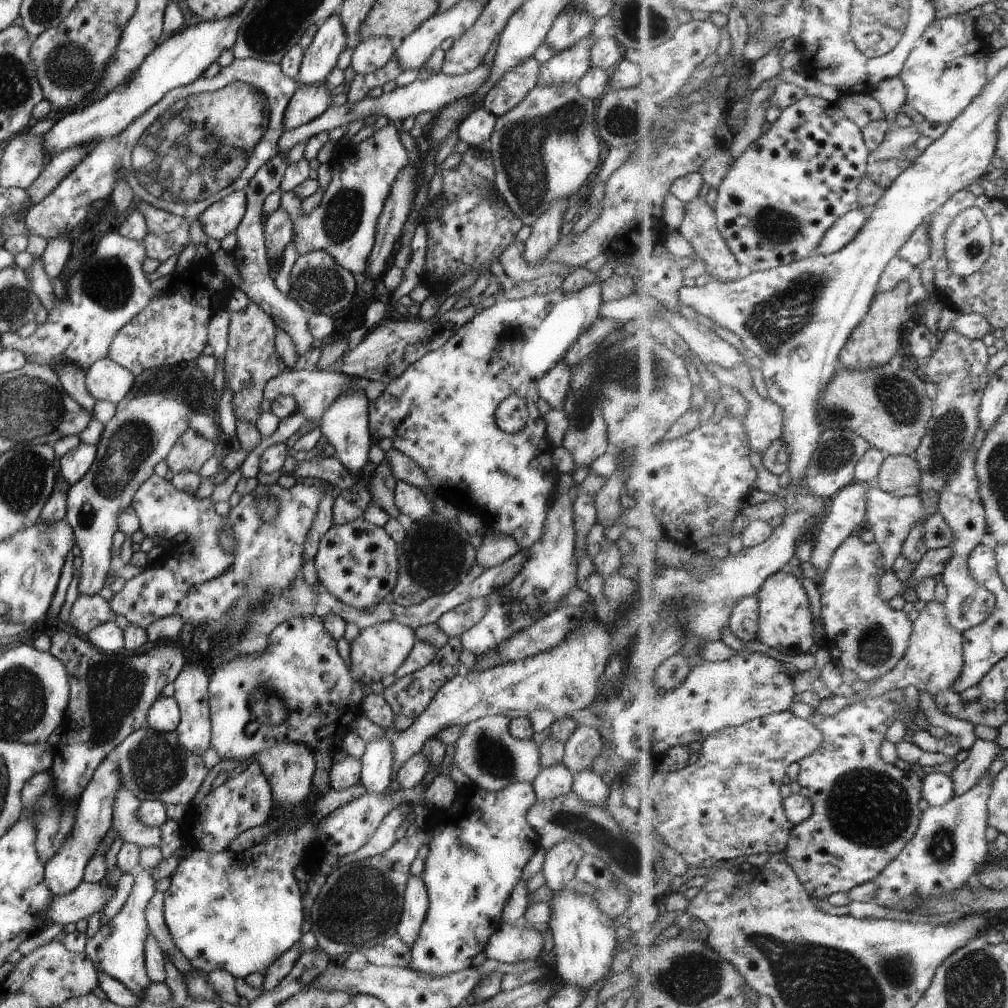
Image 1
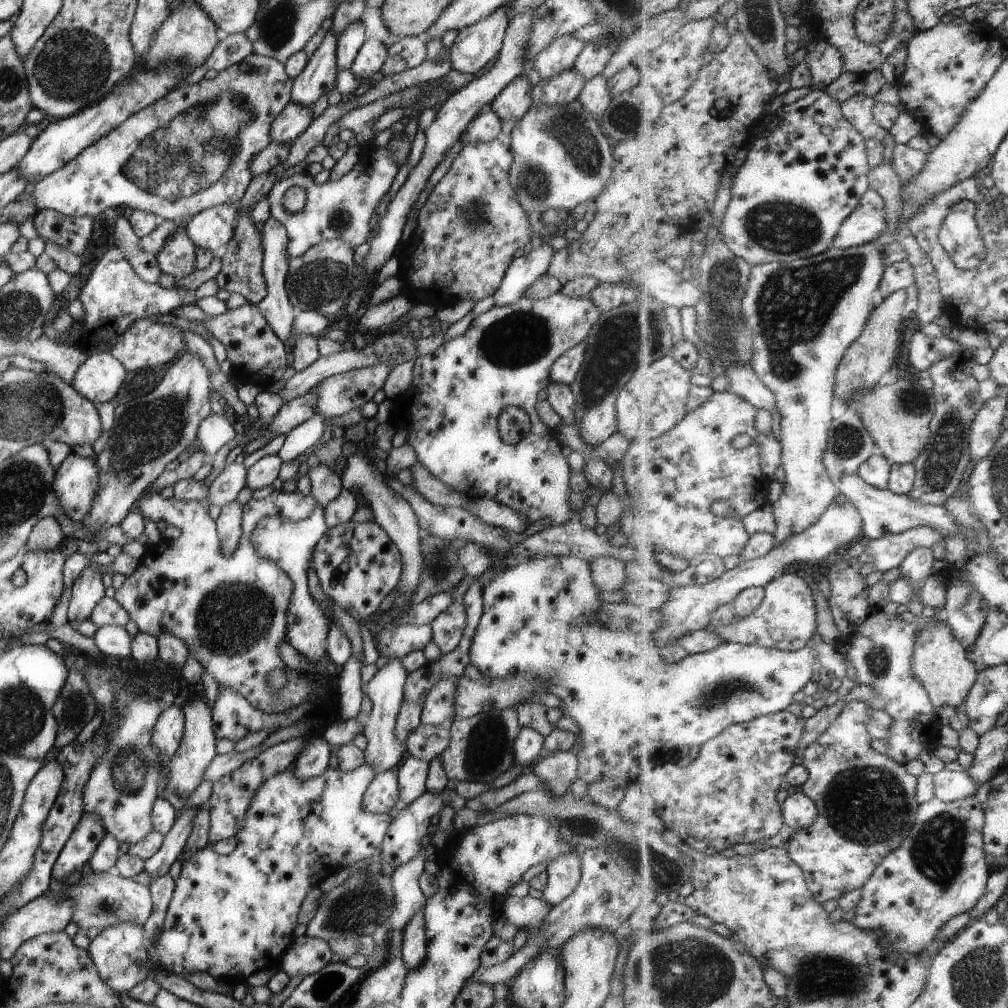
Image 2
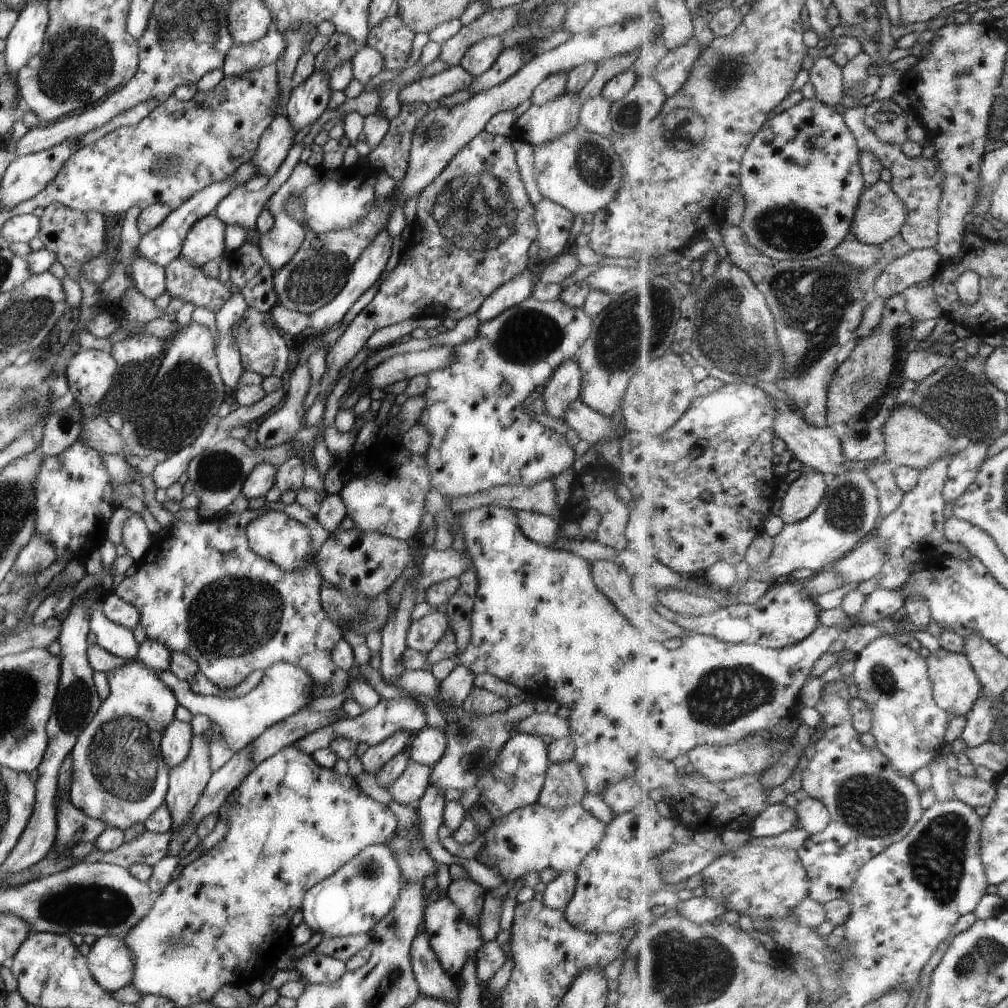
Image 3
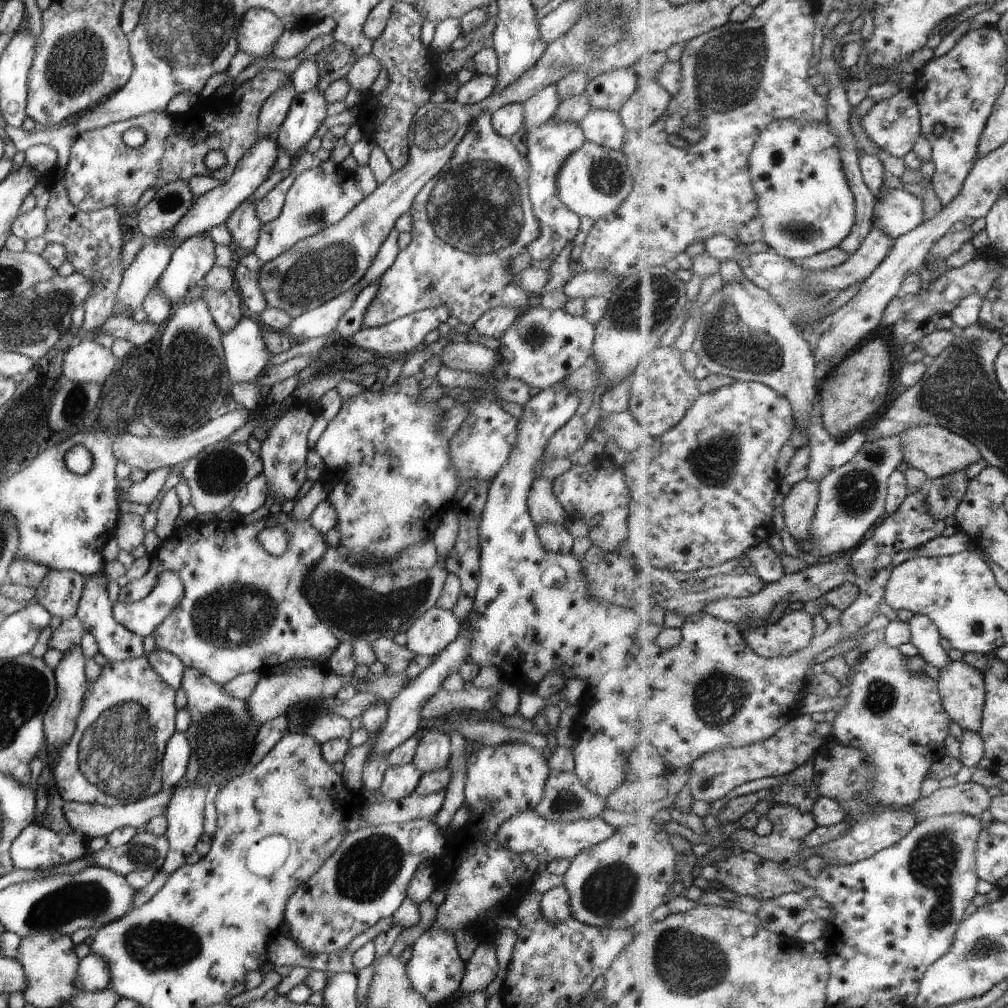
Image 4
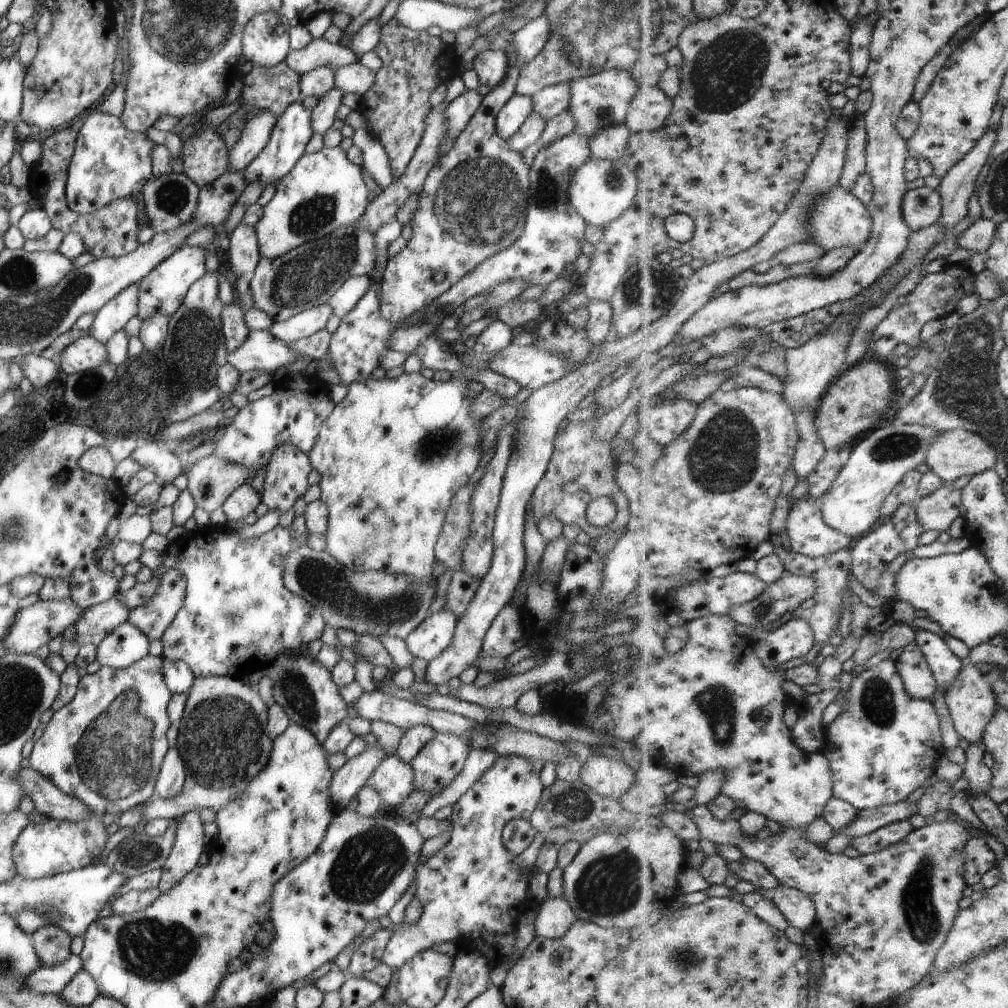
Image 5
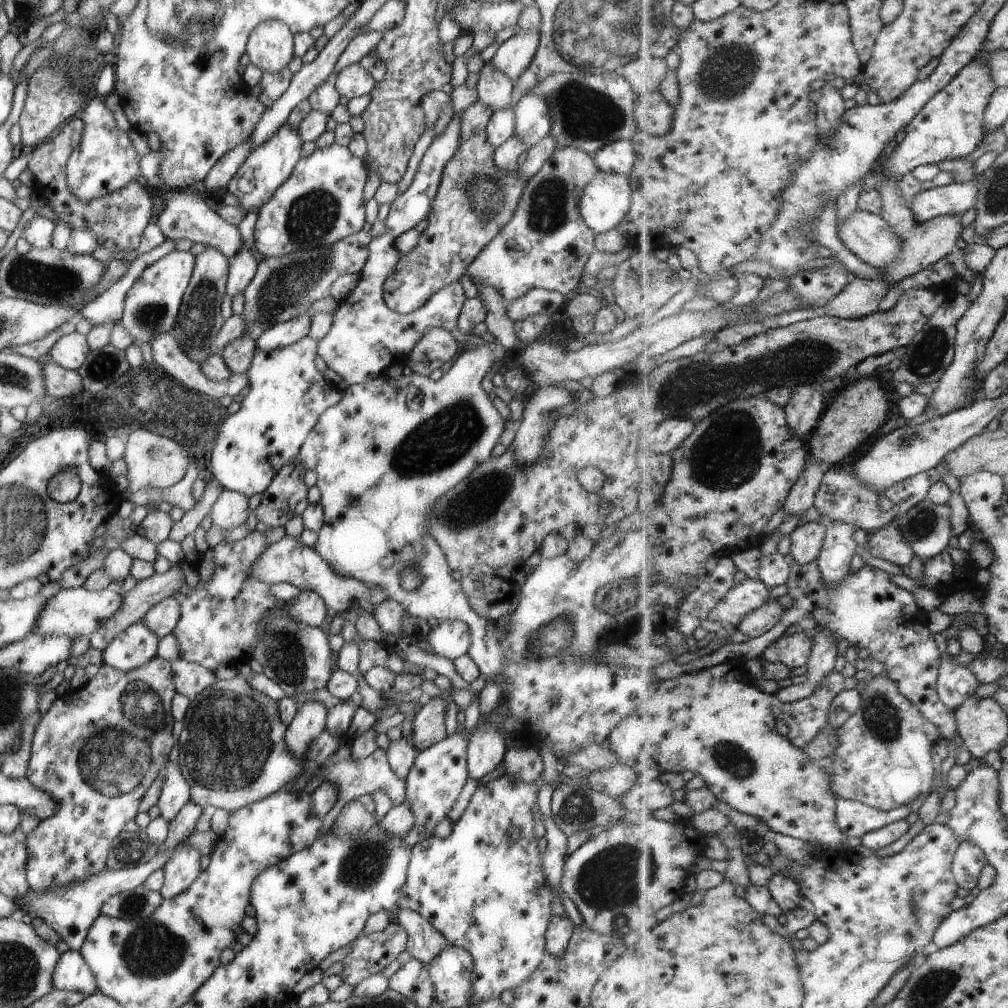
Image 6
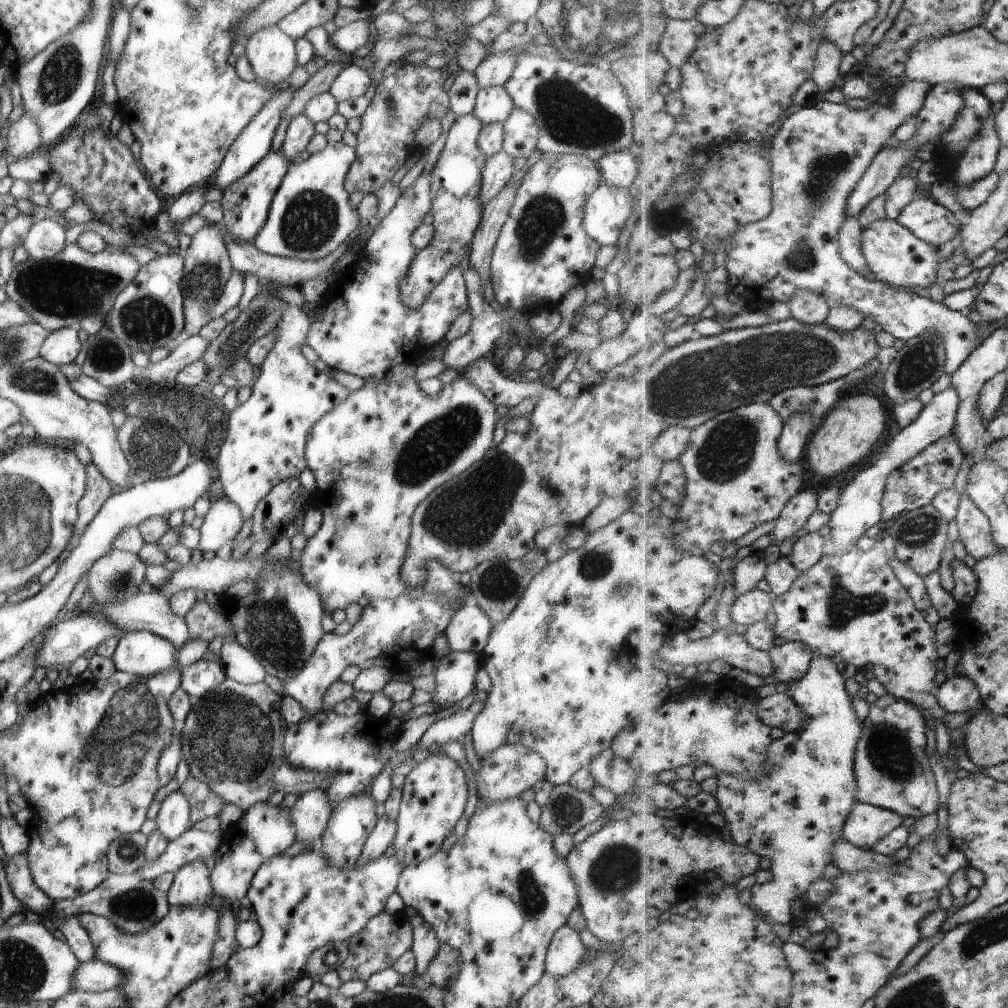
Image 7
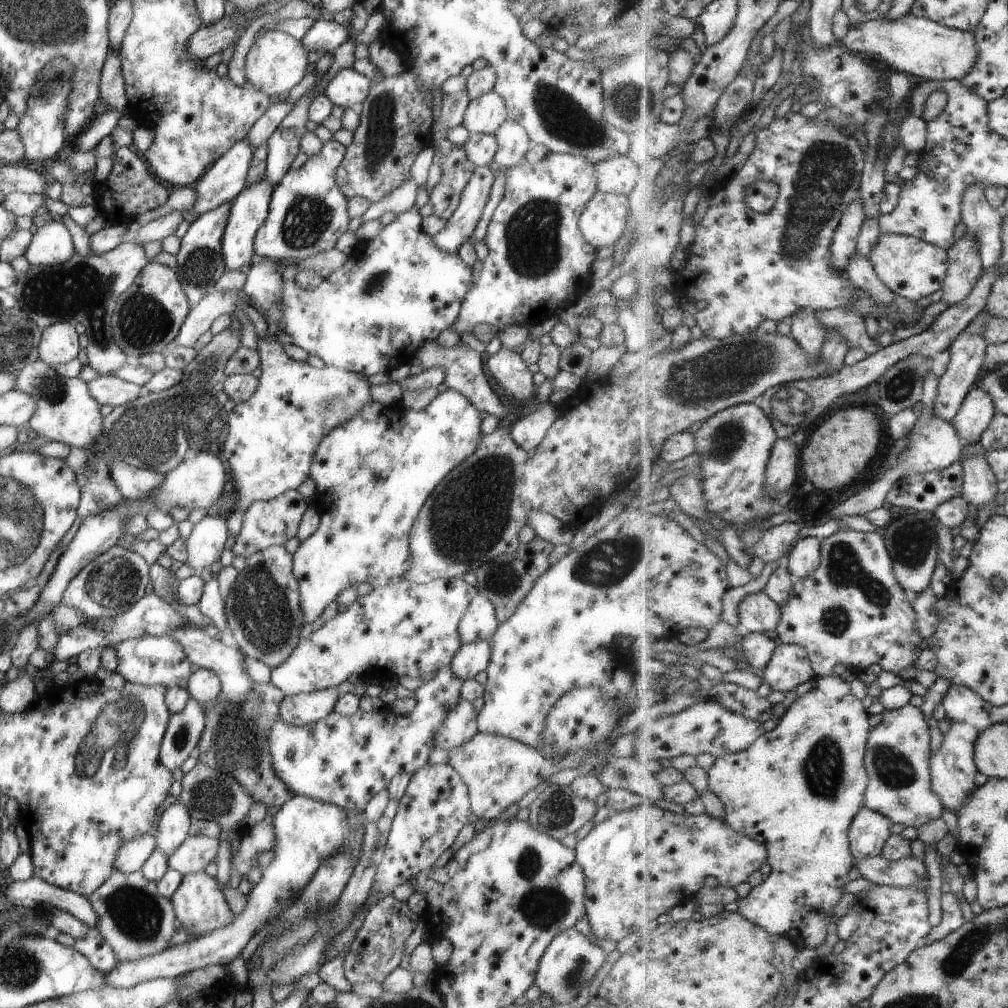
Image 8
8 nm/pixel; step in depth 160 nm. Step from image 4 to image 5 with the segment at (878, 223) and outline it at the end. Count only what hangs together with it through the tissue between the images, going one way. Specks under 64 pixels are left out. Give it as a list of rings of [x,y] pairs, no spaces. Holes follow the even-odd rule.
[[[925,186],[907,191],[902,211],[913,232],[929,228],[937,224],[944,213],[942,194]]]

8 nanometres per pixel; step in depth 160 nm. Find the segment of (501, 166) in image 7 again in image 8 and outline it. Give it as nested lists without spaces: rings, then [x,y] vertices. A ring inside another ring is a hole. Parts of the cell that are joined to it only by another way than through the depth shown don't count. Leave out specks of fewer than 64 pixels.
[[[488,165],[473,169],[468,183],[461,191],[454,213],[430,238],[440,251],[457,253],[461,243],[471,236],[475,224],[479,222],[495,176]]]

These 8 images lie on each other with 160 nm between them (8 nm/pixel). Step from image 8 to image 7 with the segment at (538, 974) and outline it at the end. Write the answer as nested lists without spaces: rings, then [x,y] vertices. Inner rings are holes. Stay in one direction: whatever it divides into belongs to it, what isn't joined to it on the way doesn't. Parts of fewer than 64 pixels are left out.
[[[567,925],[555,930],[545,952],[544,973],[555,978],[569,974],[589,958],[589,949],[584,946],[579,934]]]

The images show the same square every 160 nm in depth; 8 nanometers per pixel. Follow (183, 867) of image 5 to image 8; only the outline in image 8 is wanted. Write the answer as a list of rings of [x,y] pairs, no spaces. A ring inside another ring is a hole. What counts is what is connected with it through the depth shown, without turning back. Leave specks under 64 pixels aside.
[[[203,870],[182,875],[181,882],[171,895],[170,901],[176,916],[176,922],[189,935],[206,935],[232,921],[232,913],[227,907],[225,899],[223,899],[223,894],[217,887],[215,879],[209,877]]]

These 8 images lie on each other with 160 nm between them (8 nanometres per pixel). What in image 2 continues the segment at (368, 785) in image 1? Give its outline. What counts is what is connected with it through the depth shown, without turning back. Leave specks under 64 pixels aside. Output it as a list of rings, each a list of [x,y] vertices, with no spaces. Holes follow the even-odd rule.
[[[390,658],[386,666],[377,669],[370,681],[361,684],[362,693],[368,696],[372,706],[367,723],[362,730],[367,739],[365,748],[362,751],[364,762],[372,768],[374,776],[383,771],[395,769],[405,756],[404,744],[400,743],[394,735],[394,724],[400,707],[406,674],[407,672],[402,667],[400,659]]]

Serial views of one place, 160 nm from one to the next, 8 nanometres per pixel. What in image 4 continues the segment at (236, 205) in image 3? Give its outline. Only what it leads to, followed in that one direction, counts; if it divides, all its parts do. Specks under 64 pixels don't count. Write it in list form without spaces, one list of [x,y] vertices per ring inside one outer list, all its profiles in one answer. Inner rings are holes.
[[[250,197],[239,201],[239,204],[227,215],[227,218],[224,218],[223,223],[237,246],[253,250],[261,222],[254,211],[259,200],[254,201]]]

